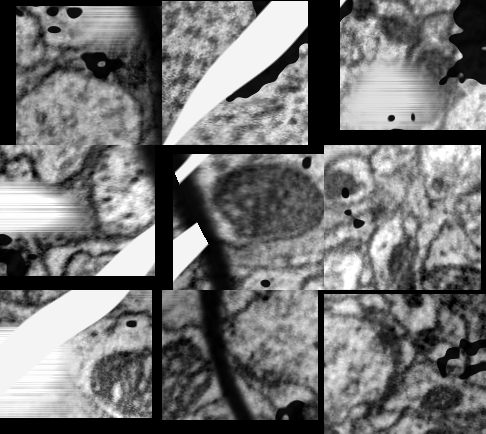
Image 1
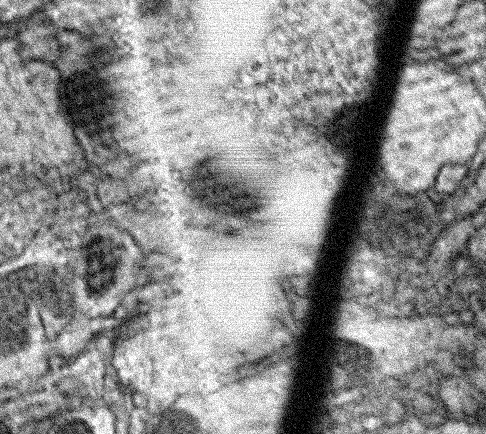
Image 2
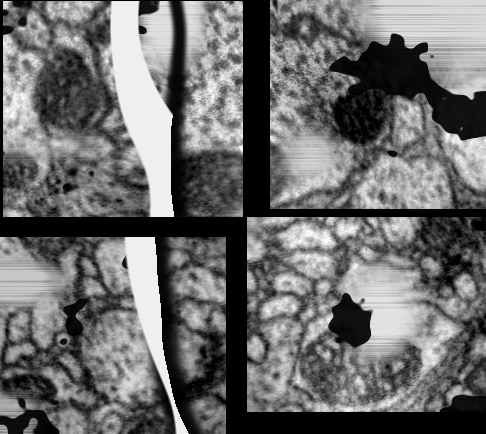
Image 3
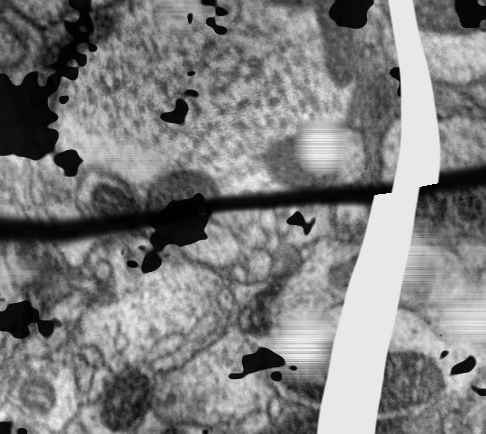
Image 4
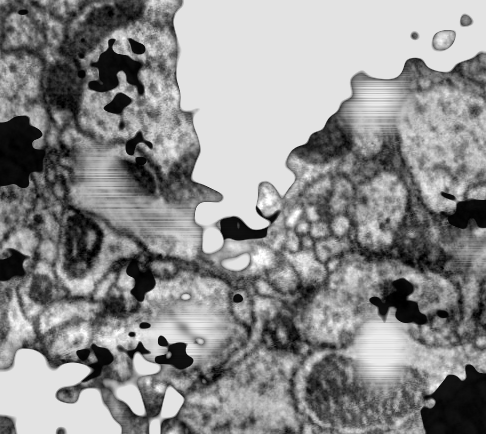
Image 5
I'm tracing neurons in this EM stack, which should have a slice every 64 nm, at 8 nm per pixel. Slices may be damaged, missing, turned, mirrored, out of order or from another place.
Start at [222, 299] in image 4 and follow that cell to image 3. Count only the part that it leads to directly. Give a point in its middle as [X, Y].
[195, 314]

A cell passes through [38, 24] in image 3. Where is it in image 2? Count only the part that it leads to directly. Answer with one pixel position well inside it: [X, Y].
[37, 43]

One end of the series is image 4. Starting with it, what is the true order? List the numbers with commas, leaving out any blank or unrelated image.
4, 5, 2, 1, 3

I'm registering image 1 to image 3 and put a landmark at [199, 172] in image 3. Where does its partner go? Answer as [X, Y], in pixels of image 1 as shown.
[278, 186]

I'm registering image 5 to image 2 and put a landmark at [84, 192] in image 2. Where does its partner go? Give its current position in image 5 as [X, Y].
[60, 175]

